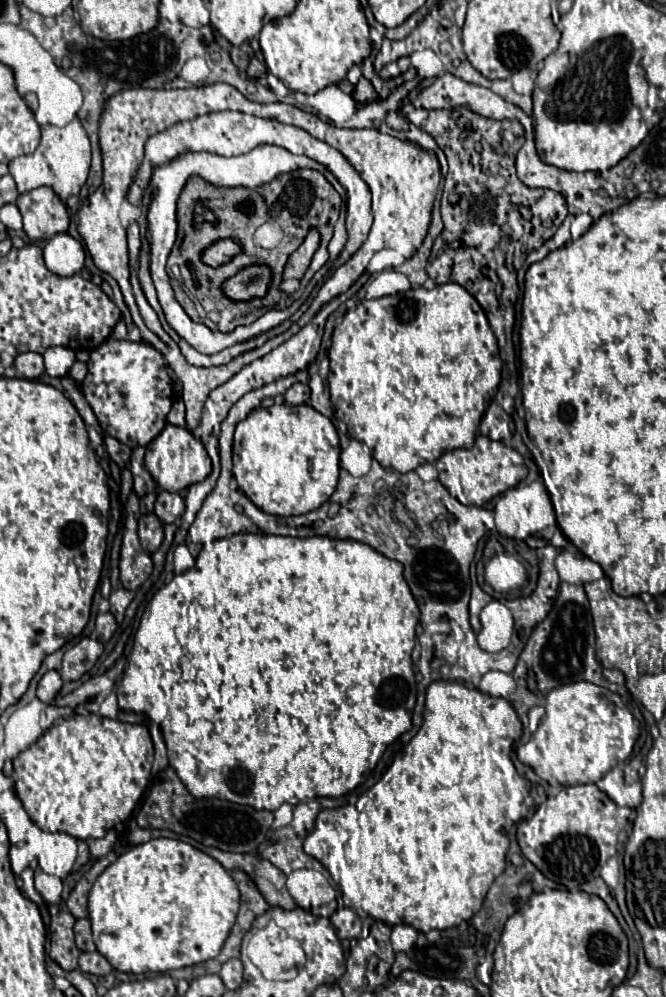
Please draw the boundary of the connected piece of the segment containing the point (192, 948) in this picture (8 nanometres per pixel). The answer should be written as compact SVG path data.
M156 838L128 848L92 884L88 914L96 950L122 972L164 972L216 958L238 914L240 892L222 864L194 846Z

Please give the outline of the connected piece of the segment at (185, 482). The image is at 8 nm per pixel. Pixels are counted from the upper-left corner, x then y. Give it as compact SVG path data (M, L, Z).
M166 424L166 428L156 436L156 440L152 440L146 446L146 468L150 470L152 478L160 484L160 488L168 492L180 492L188 488L190 484L202 482L210 474L212 462L202 442L194 438L190 430L174 426L174 424Z

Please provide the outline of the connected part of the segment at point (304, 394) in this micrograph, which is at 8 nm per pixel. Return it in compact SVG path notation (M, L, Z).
M296 382L296 384L292 384L292 386L286 390L284 398L286 398L286 402L288 402L288 404L292 404L292 406L306 404L306 402L310 400L310 388L308 388L306 384Z

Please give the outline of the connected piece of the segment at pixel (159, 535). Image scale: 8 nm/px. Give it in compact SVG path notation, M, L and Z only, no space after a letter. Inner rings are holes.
M144 514L138 522L138 536L140 536L142 548L148 554L154 554L164 540L164 524L158 520L158 516Z

